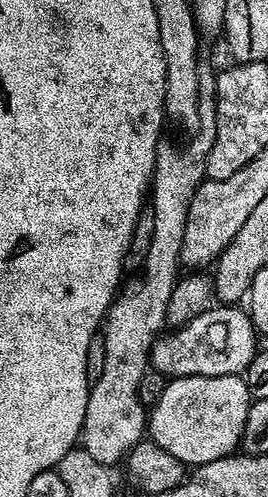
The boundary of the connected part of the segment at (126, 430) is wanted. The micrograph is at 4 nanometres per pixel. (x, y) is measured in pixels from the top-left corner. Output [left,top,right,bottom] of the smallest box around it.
[80,68,217,467]

